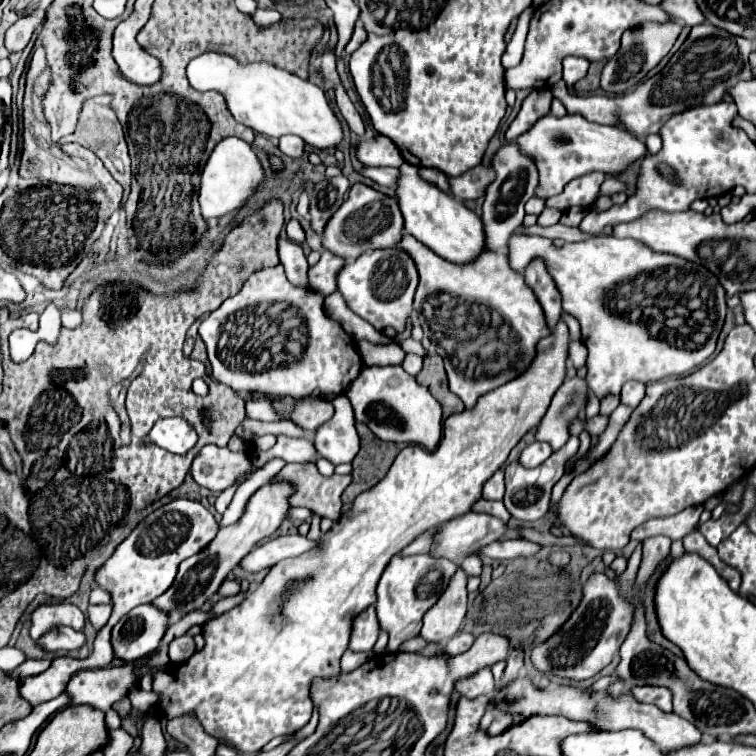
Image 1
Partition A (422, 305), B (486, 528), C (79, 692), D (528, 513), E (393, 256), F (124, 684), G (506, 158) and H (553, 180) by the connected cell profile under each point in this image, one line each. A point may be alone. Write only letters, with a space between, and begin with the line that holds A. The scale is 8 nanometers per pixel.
A
B
C F
D
E
G
H

